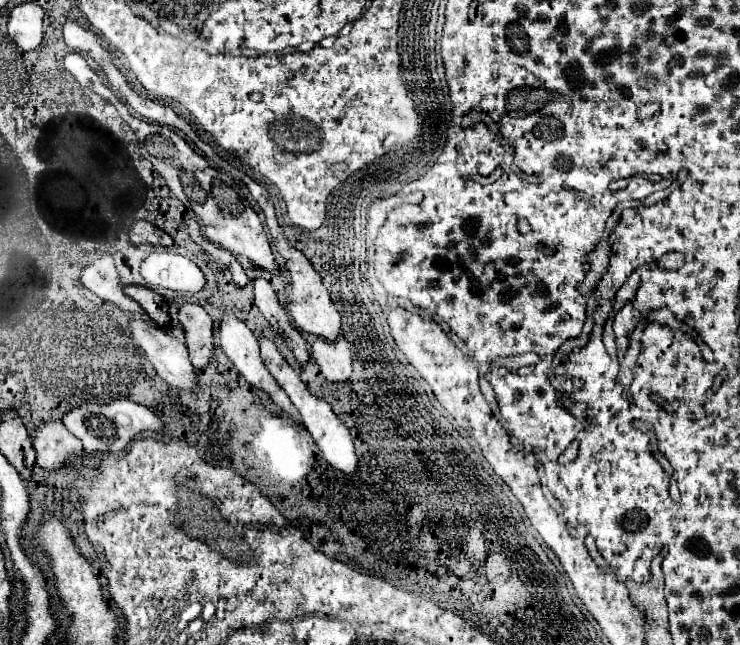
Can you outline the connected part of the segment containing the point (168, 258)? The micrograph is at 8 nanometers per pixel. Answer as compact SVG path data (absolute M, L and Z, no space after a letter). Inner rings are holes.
M150 252L140 266L140 274L150 286L174 292L198 292L204 286L202 270L190 258L170 252Z

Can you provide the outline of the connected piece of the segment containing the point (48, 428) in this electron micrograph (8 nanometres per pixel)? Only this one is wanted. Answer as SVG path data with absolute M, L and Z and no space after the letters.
M46 420L34 428L32 448L36 452L38 466L56 470L66 458L82 452L82 442L70 434L60 420Z

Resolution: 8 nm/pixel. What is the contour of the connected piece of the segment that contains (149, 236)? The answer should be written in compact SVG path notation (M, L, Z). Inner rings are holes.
M136 220L130 228L128 228L128 236L132 244L140 244L140 242L152 242L152 244L162 244L164 232L160 228L156 228L154 224L150 224L148 220Z

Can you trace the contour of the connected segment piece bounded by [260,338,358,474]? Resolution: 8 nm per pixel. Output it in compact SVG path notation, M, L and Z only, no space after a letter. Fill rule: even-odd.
M262 338L260 340L260 354L262 354L262 360L264 360L264 366L268 368L268 372L274 376L274 380L284 388L284 392L290 396L292 404L298 408L300 416L302 416L302 424L306 426L306 430L312 434L316 446L320 448L320 454L324 456L324 460L344 472L344 474L354 474L356 466L358 466L358 460L354 456L354 444L352 444L352 436L350 436L350 430L344 426L344 422L332 412L330 404L326 404L324 400L312 396L306 388L306 384L302 382L302 378L298 376L298 372L284 360L284 356L278 352L276 344L268 338Z

